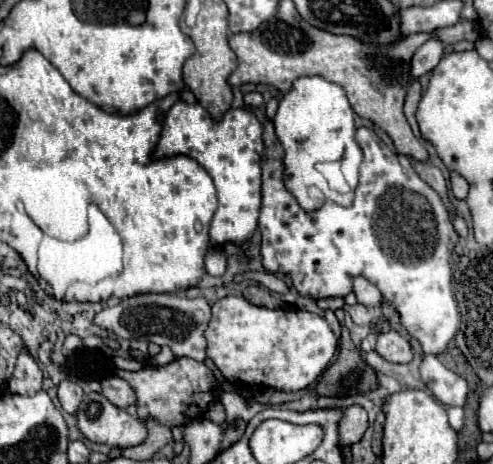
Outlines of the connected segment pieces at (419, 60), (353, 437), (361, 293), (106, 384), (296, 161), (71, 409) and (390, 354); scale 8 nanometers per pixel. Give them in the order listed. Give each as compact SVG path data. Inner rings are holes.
M428 40L426 44L422 44L410 60L410 76L420 78L420 76L432 72L442 58L442 48L444 48L444 44L440 40Z
M348 406L340 420L340 442L356 444L362 440L368 428L368 414L362 406Z
M358 276L354 280L354 294L356 294L358 302L364 306L380 306L380 302L382 302L382 294L378 292L378 288L362 276Z
M108 376L108 378L104 378L100 384L102 384L102 394L104 394L114 406L126 408L126 406L130 406L130 404L136 402L134 392L132 392L132 396L130 396L130 386L128 386L128 382L124 382L124 380L118 378L118 376Z
M322 76L298 78L292 90L280 100L274 116L274 128L284 148L284 166L288 174L286 188L296 196L298 204L308 212L318 210L326 200L340 206L350 206L358 182L362 154L354 144L354 110L344 88L324 80ZM348 142L354 146L348 146Z
M64 380L58 384L58 400L68 414L76 414L82 398L84 398L84 390L78 384L70 380Z
M396 330L378 336L376 352L388 362L412 362L412 348L406 338L402 338Z

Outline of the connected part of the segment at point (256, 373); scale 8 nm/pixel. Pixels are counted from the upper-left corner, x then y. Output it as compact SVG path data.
M226 296L212 306L212 320L204 336L208 340L206 356L212 358L212 362L220 368L226 380L230 383L236 382L236 385L240 384L240 386L244 384L245 388L254 389L260 386L257 390L276 388L276 390L292 392L308 388L328 368L338 346L338 338L334 336L334 332L330 330L330 326L322 316L304 310L268 310L268 308L254 306L242 296Z

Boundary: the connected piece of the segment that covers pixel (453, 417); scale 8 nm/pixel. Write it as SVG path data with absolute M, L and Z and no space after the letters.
M448 408L448 422L454 430L460 430L464 424L464 412L462 408Z

